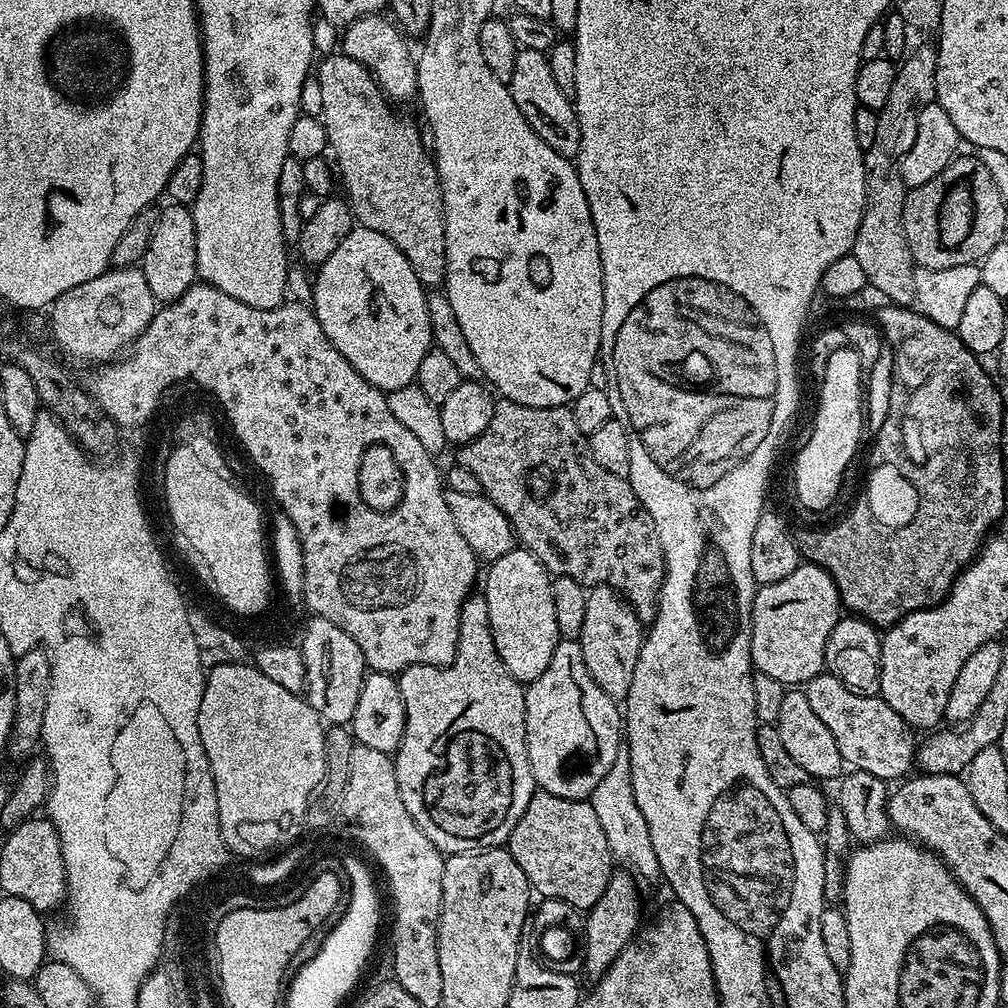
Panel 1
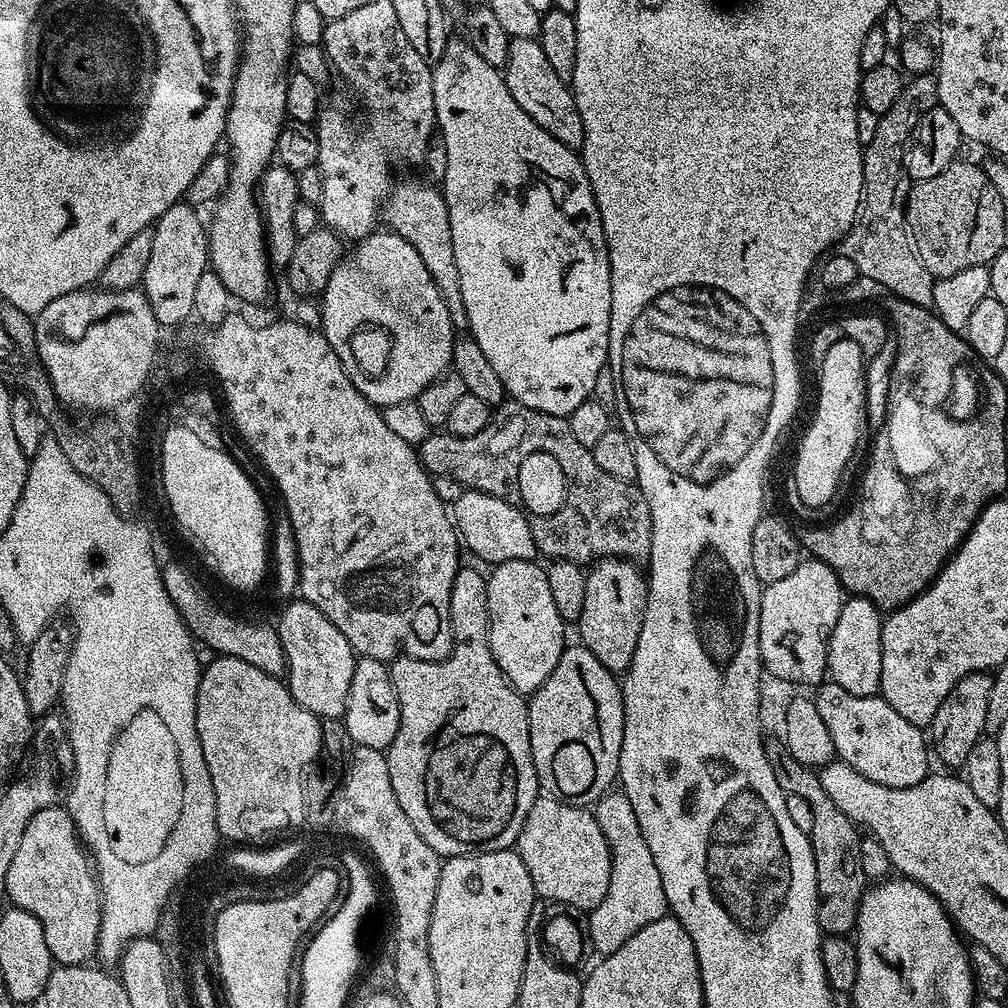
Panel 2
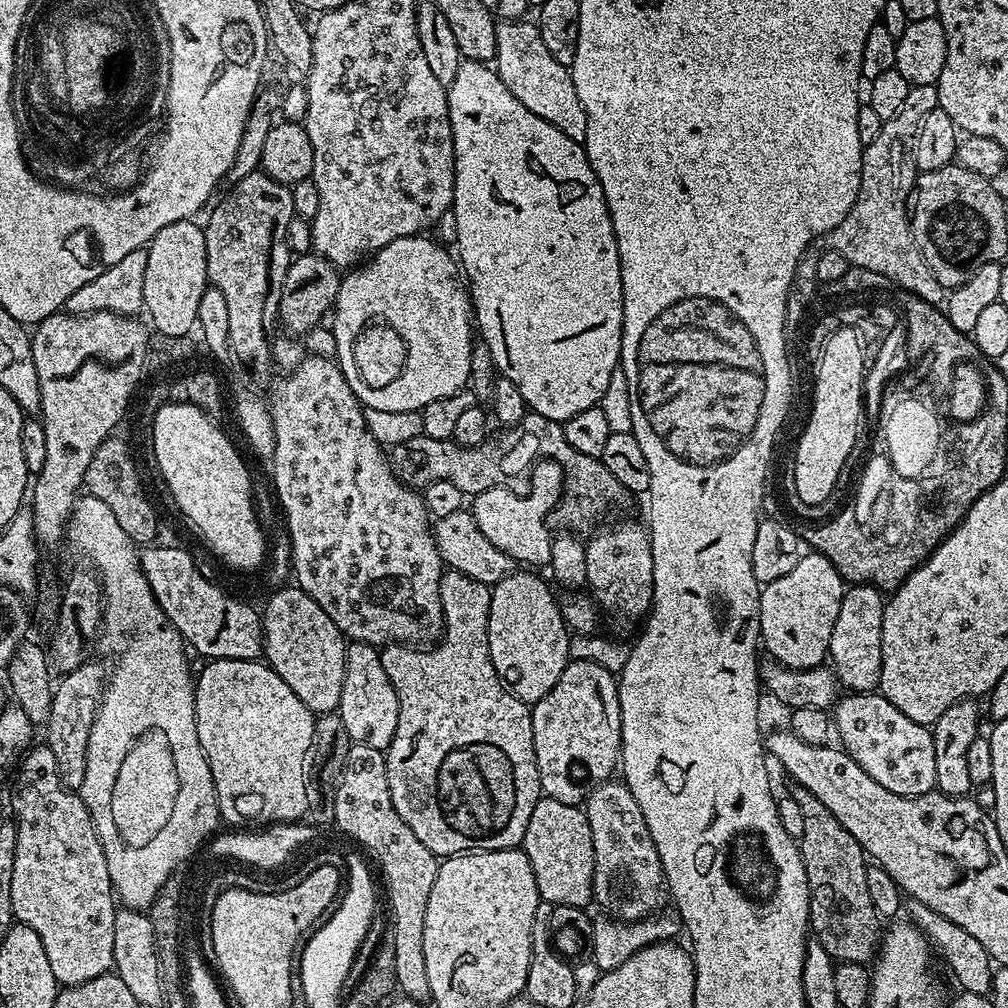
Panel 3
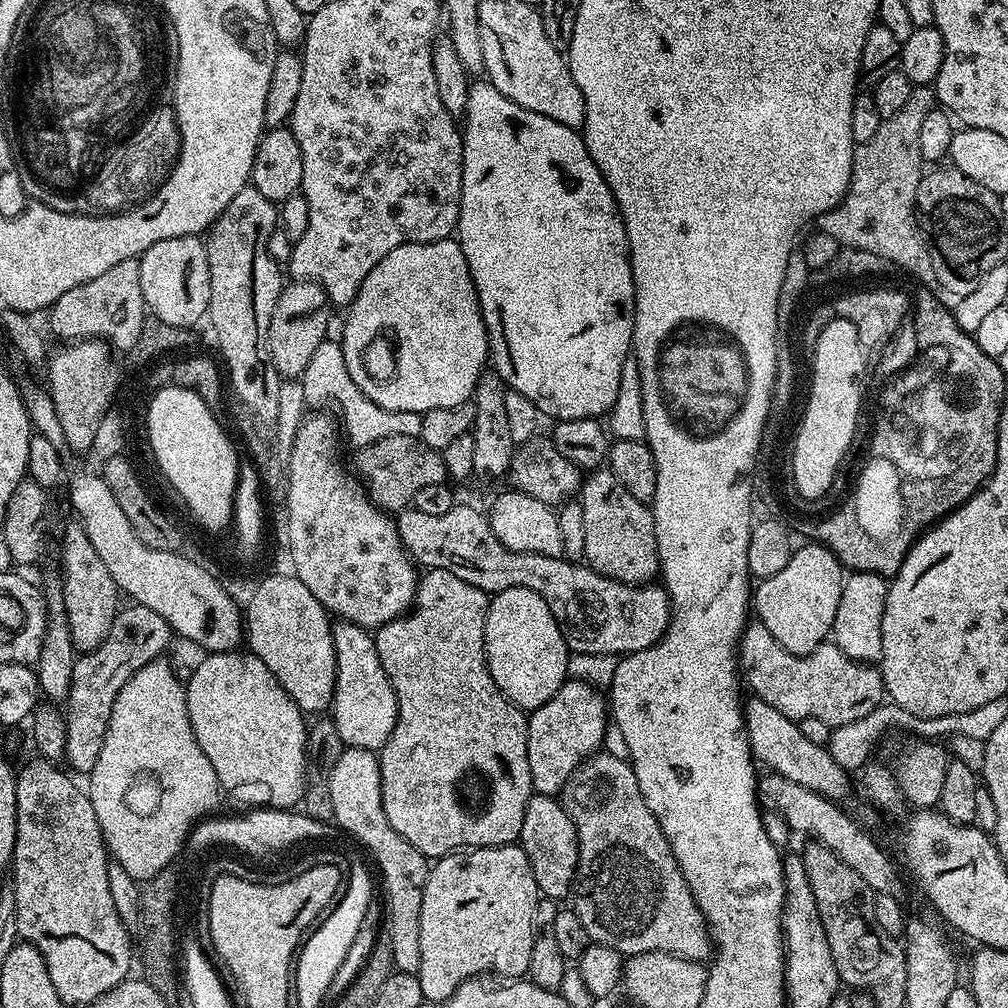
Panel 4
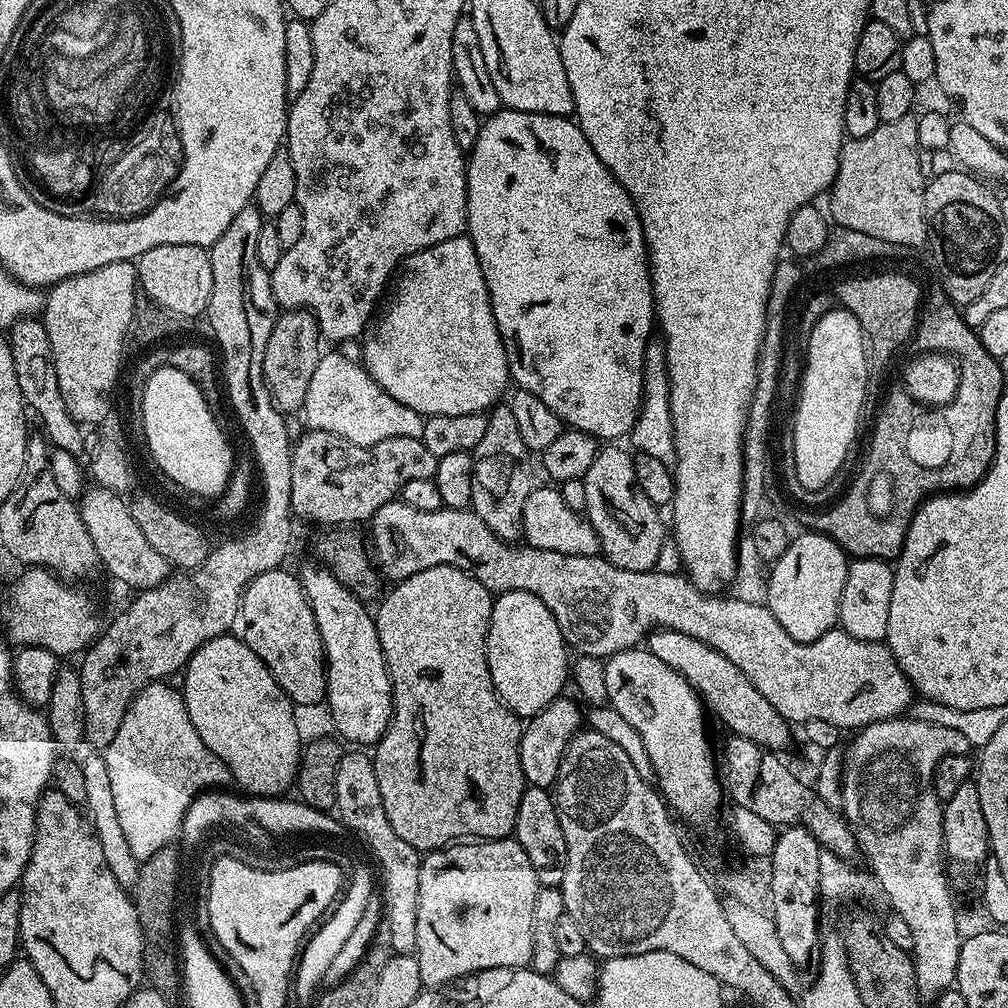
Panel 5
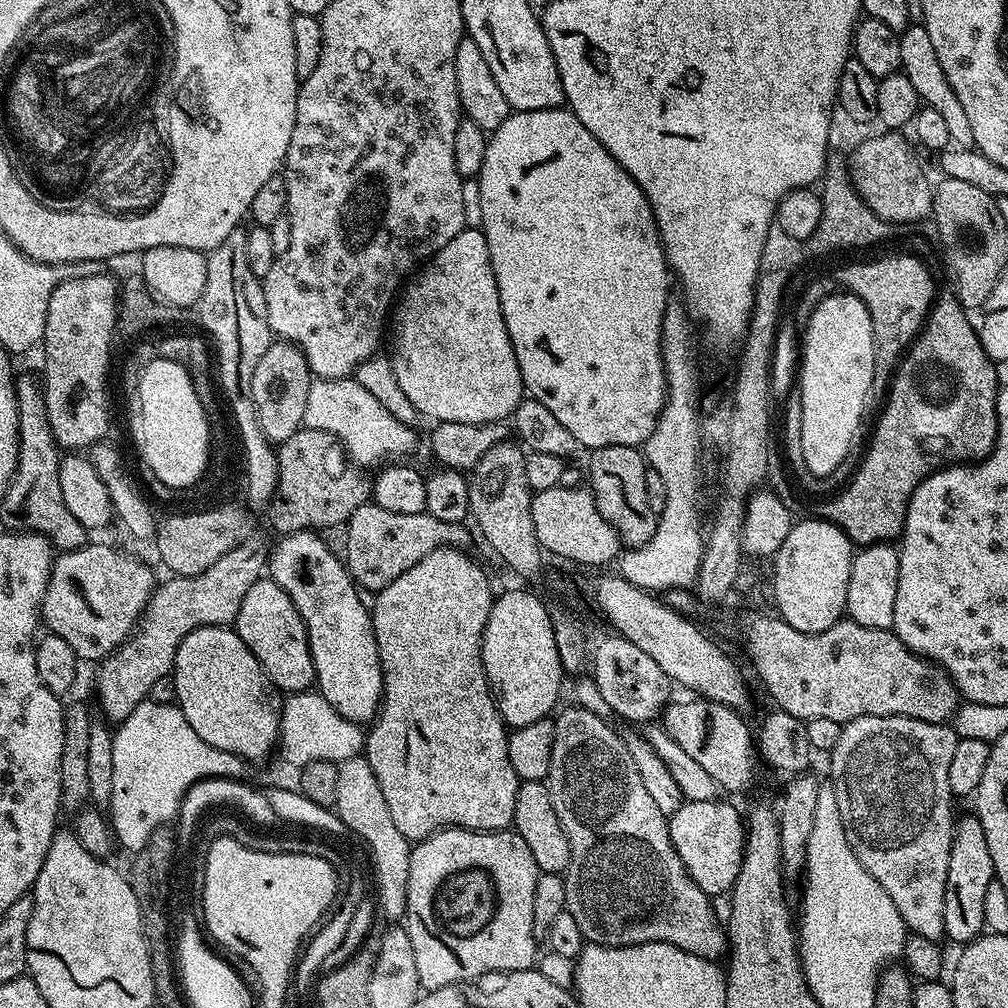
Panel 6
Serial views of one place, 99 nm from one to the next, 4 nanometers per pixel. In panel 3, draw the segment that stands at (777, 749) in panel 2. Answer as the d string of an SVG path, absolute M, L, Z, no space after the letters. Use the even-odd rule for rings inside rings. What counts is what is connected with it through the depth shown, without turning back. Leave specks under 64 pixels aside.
M793 783L790 794L802 806L802 838L798 842L808 879L808 922L810 932L832 959L841 964L867 965L875 961L882 939L881 917L876 915L866 886L866 853L854 834L810 794L801 784Z

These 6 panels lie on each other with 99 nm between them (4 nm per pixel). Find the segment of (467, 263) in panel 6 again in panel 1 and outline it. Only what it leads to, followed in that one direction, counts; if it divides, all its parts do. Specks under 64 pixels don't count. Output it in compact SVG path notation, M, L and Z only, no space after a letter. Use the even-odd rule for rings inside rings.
M392 252L392 260L396 264L384 264L380 280L368 284L356 272L360 264L352 264L352 280L336 280L336 288L328 280L314 280L312 285L312 304L326 338L370 386L385 394L413 383L418 365L433 347L426 289L403 254Z

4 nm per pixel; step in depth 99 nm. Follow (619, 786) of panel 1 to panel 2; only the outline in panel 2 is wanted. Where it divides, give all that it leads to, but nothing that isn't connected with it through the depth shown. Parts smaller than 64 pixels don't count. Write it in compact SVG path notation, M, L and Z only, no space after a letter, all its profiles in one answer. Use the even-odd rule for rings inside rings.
M612 795L601 796L594 805L596 821L602 826L602 834L606 834L606 842L612 851L610 890L606 898L588 913L592 950L601 957L614 954L614 950L634 938L642 926L650 926L650 922L658 922L658 918L669 915L666 890L662 890L662 874L658 874L650 846L646 846L646 838L642 838L638 818L634 818L634 806L630 806L627 796Z

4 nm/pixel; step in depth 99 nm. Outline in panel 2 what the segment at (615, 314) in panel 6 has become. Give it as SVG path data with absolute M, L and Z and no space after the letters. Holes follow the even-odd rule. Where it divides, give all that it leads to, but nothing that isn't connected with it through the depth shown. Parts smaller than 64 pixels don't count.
M456 42L449 43L448 48L444 51L444 56L440 60L435 61L432 70L432 82L434 84L434 110L436 111L438 136L439 139L440 136L444 139L444 184L442 183L442 191L444 193L444 201L448 207L448 213L450 214L450 238L454 238L454 262L458 266L458 286L462 286L462 306L466 306L467 331L476 339L473 340L475 347L480 348L482 354L486 354L486 362L490 362L490 366L494 366L498 378L502 378L504 391L511 399L518 401L523 408L533 408L539 412L567 418L571 412L578 410L578 406L582 406L582 402L593 399L596 383L598 382L598 374L605 371L608 363L608 347L610 346L610 312L612 306L610 258L608 257L608 247L606 246L606 234L602 230L602 218L598 214L598 206L594 202L590 178L584 169L581 153L562 146L562 142L558 142L554 138L554 134L546 134L546 130L542 130L542 126L538 126L538 122L534 122L534 118L530 118L530 114L526 114L526 110L522 110L522 106L518 106L518 102L514 102L514 98L504 81L501 69L490 66L490 62L482 62L482 58L478 58L478 54L472 48L472 45L467 42L461 42L461 44L456 44Z

